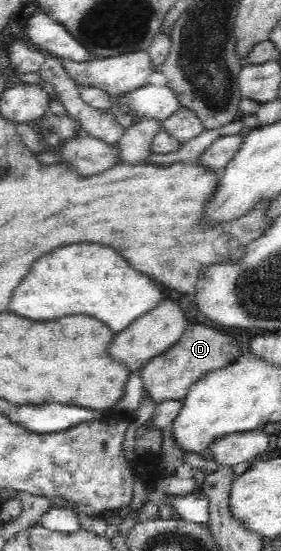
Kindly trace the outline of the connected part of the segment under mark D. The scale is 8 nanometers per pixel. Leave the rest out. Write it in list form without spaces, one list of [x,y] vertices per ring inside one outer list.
[[[188,324],[188,329],[178,342],[165,350],[164,354],[150,359],[140,369],[143,390],[149,394],[156,405],[166,400],[182,400],[186,396],[187,390],[196,381],[203,378],[209,371],[236,363],[240,354],[242,352],[234,338],[230,338],[214,328],[200,326],[200,324]]]

